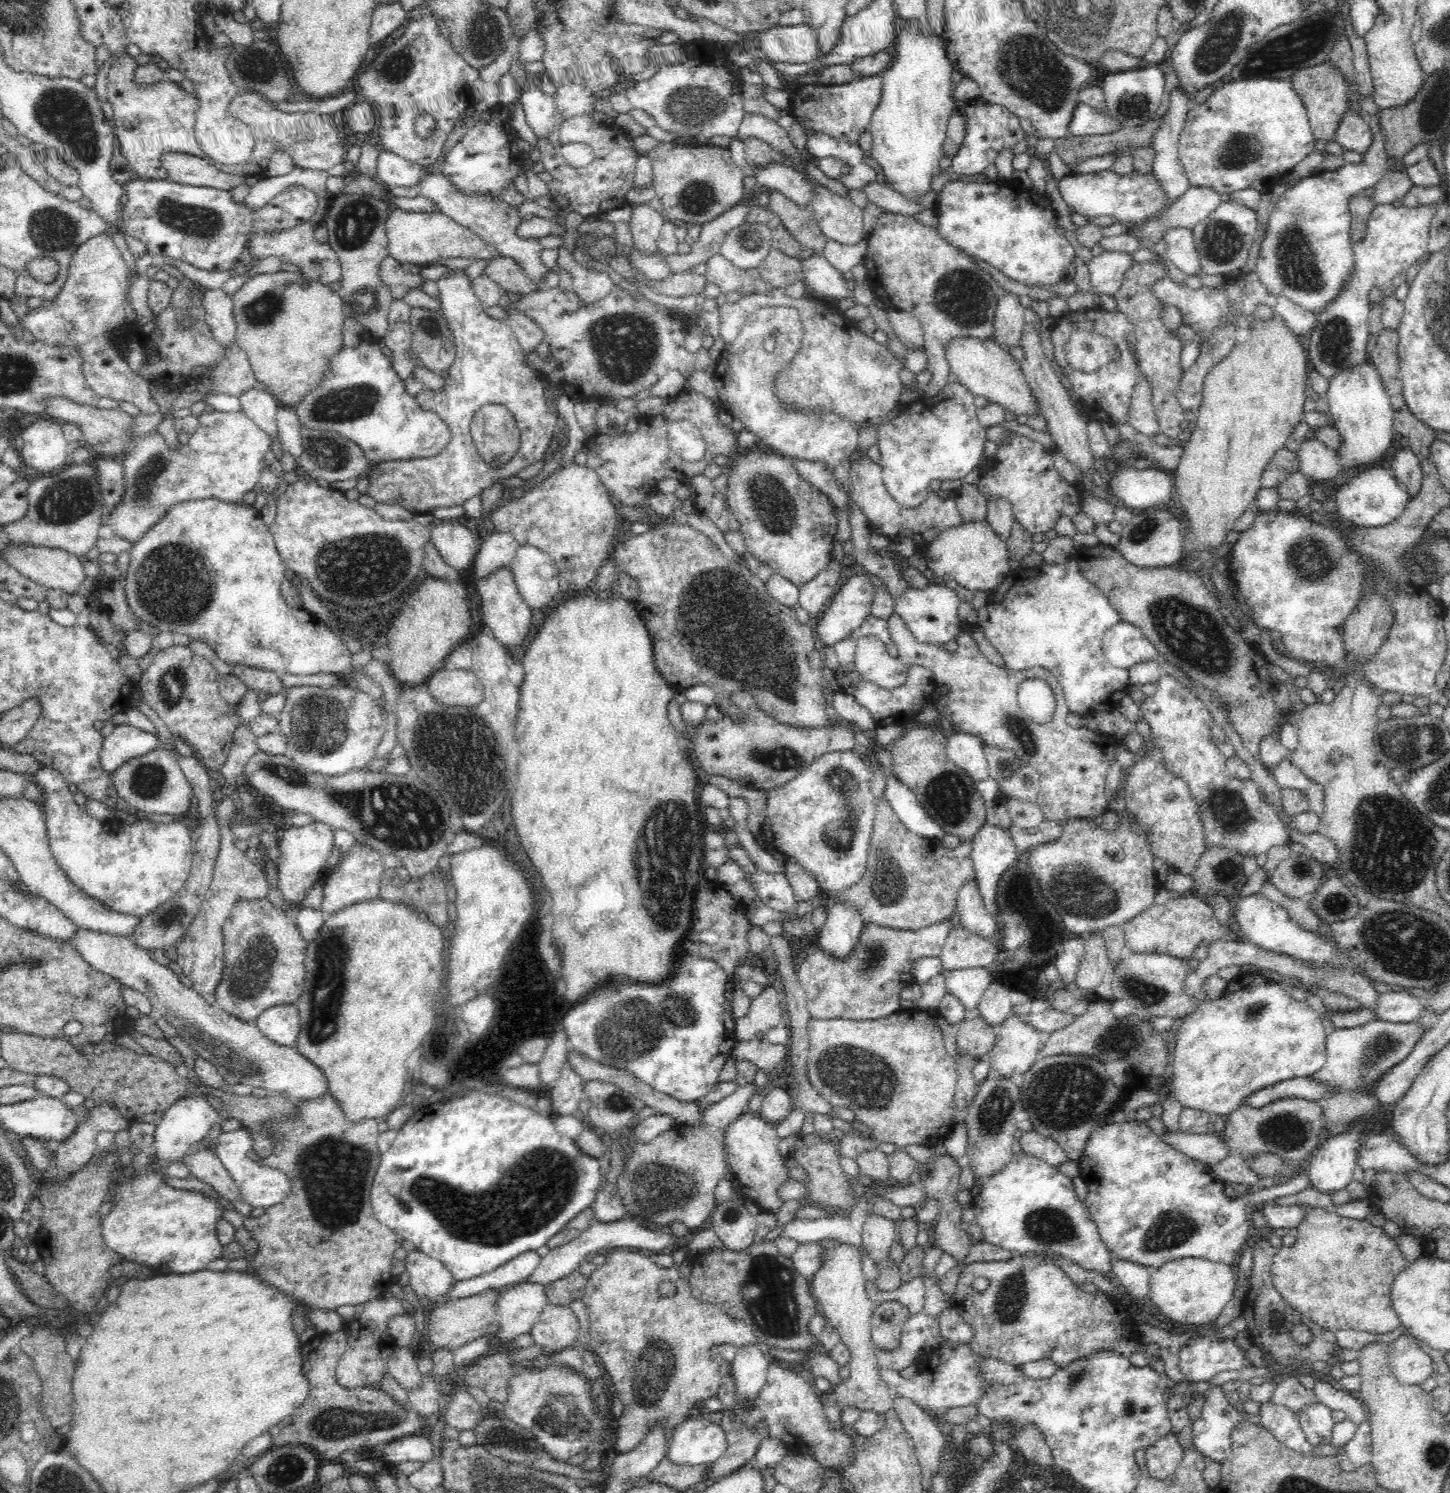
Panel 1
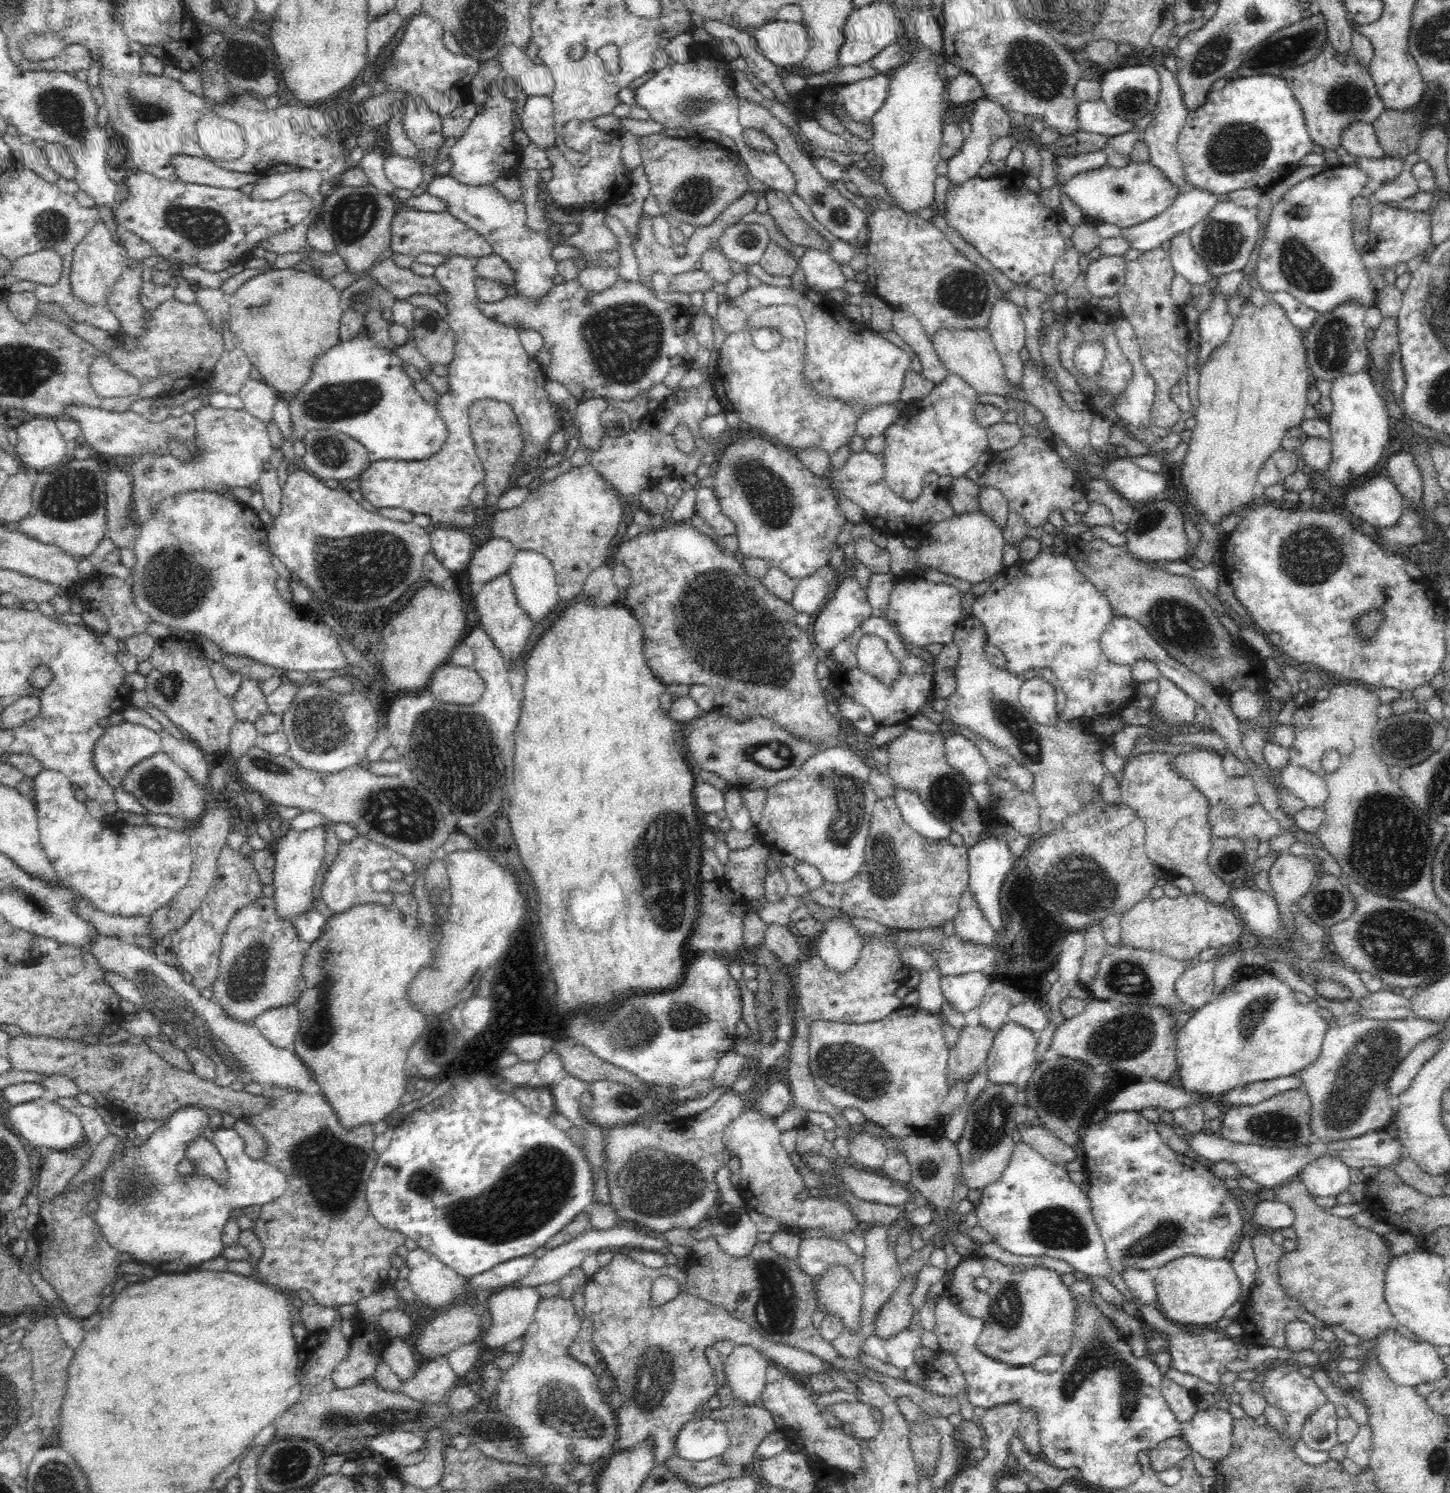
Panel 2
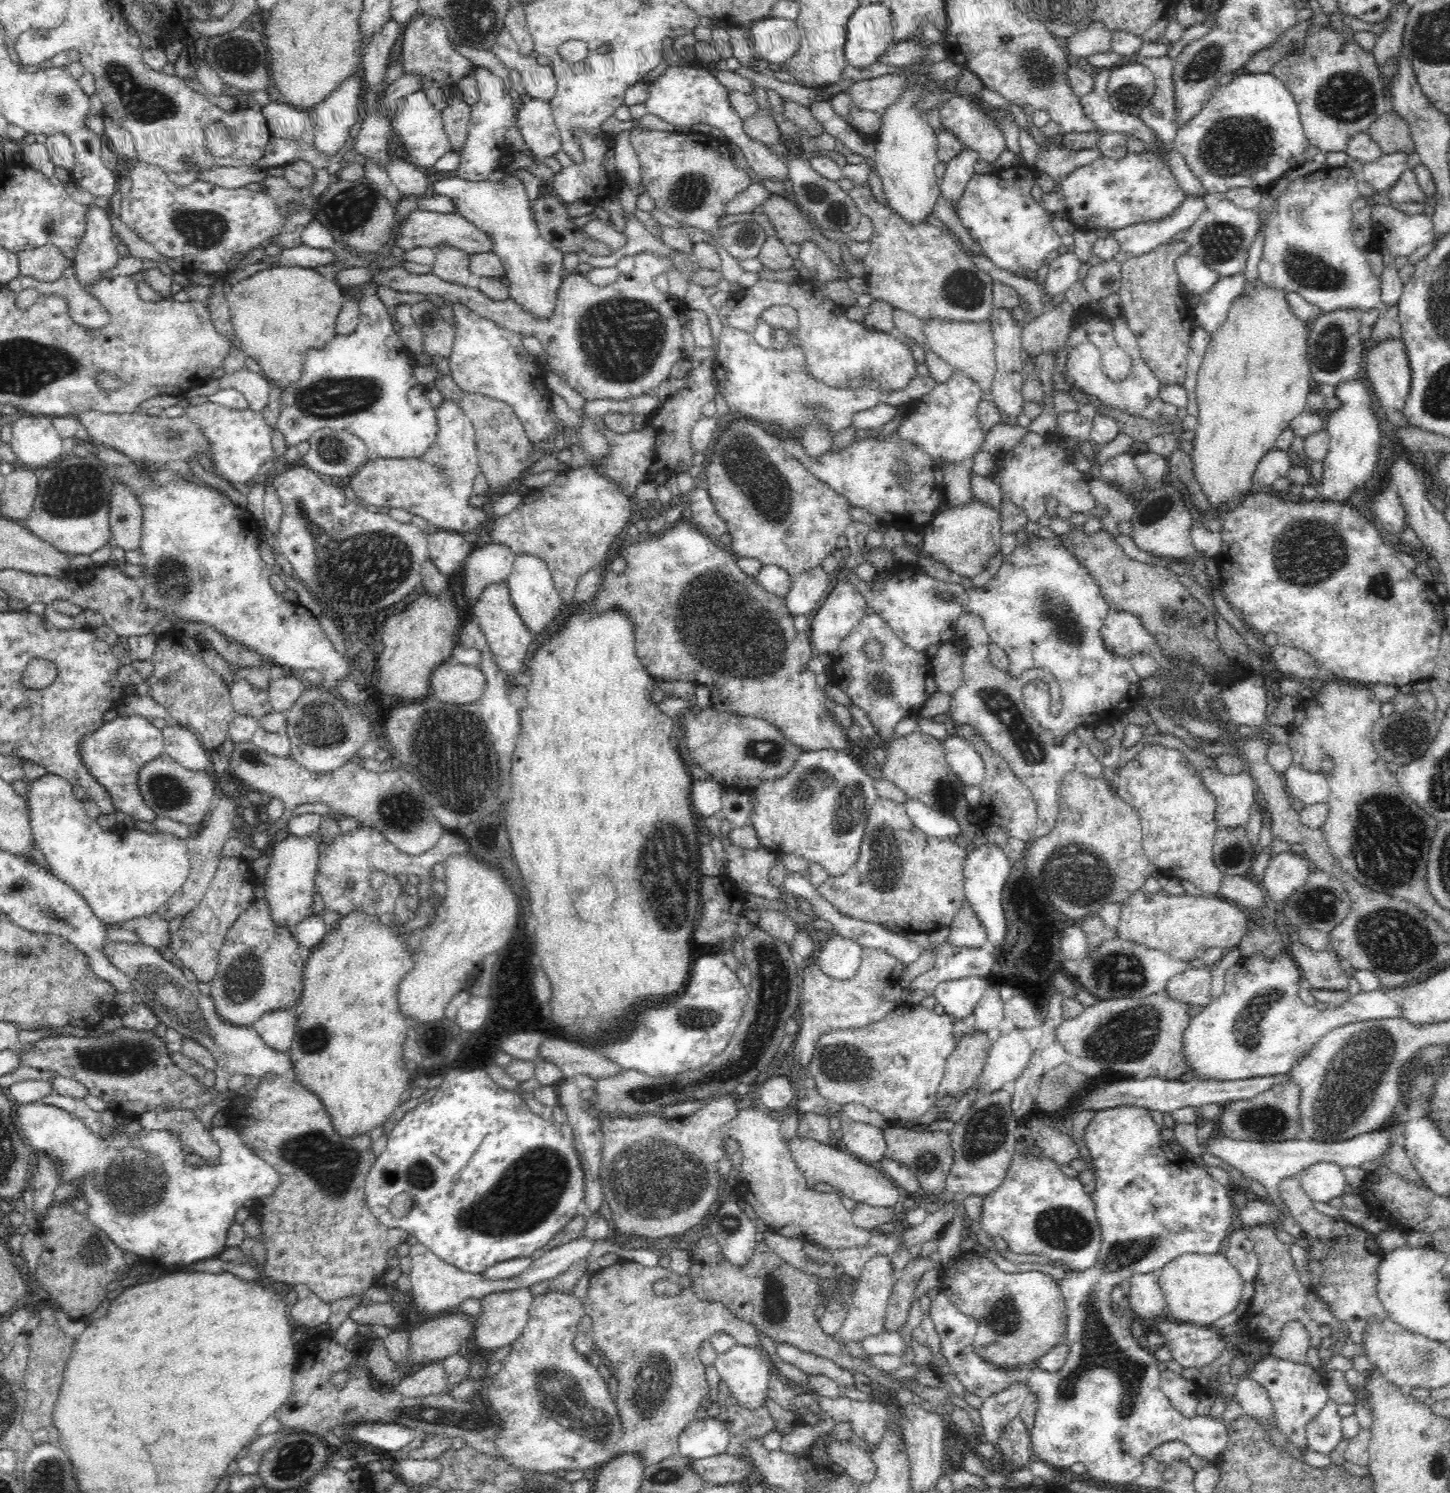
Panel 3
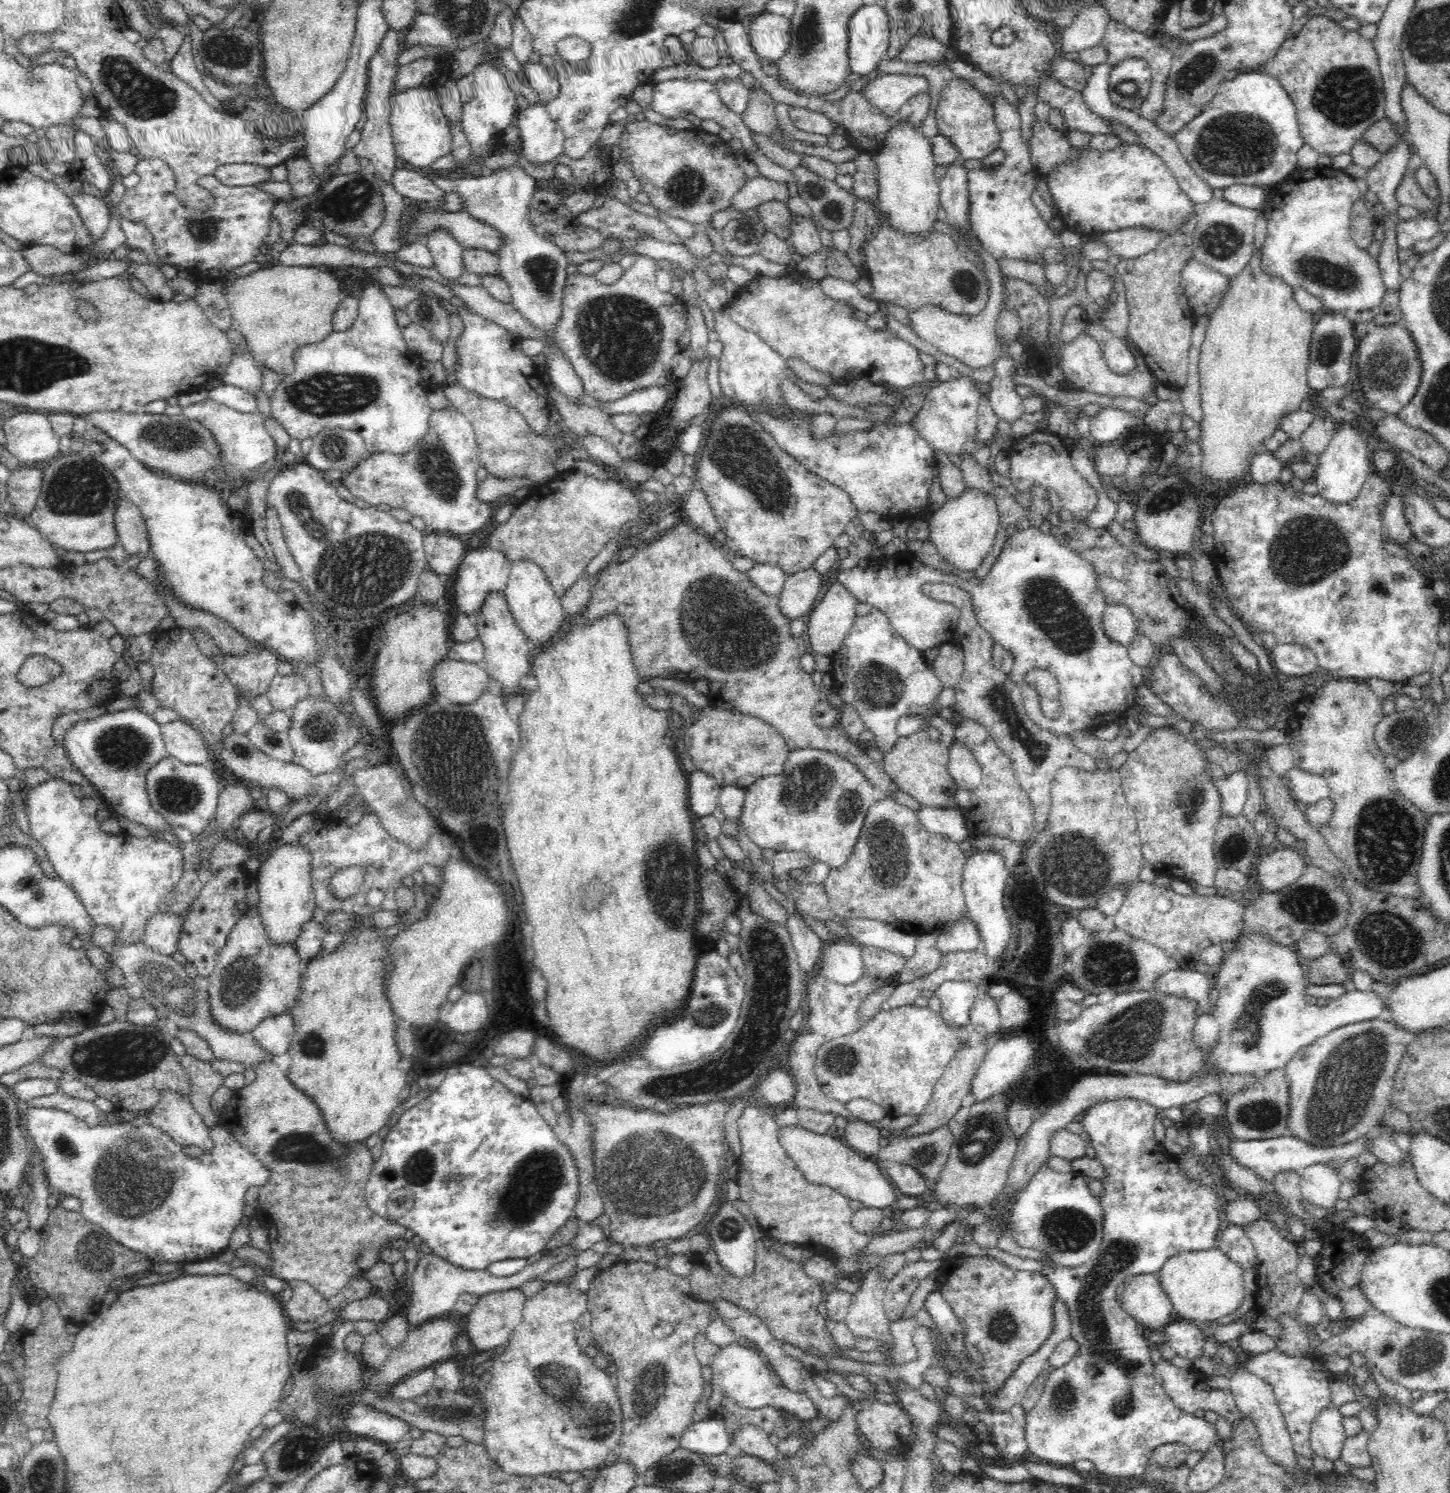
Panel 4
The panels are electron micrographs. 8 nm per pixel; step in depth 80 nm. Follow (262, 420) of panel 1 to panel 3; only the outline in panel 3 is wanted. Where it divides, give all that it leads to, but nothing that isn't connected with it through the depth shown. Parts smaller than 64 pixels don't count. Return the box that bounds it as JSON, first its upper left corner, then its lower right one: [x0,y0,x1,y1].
[183,367,271,413]

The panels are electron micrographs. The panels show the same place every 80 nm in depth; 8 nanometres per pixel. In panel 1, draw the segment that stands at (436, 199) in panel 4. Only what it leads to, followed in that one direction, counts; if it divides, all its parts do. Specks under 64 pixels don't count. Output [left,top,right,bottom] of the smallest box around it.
[377,150,423,189]

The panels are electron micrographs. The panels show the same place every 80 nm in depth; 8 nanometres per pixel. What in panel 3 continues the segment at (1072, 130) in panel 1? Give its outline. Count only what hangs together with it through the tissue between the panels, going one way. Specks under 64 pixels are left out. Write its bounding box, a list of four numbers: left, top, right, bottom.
[1079,67,1158,150]

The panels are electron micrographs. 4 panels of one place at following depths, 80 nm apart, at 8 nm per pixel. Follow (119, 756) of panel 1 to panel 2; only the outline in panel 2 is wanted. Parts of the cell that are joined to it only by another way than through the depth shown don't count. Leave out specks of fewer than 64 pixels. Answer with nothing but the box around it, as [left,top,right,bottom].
[92,721,161,816]

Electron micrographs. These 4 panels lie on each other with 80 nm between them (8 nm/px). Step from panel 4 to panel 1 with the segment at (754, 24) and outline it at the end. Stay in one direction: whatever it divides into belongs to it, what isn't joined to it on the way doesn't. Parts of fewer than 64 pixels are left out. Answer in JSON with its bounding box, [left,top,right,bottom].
[758,24,818,64]

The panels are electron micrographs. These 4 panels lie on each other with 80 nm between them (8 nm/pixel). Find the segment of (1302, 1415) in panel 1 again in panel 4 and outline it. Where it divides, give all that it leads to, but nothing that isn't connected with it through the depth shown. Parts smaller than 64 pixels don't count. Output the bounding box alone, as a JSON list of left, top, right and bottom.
[1310,1404,1347,1462]

